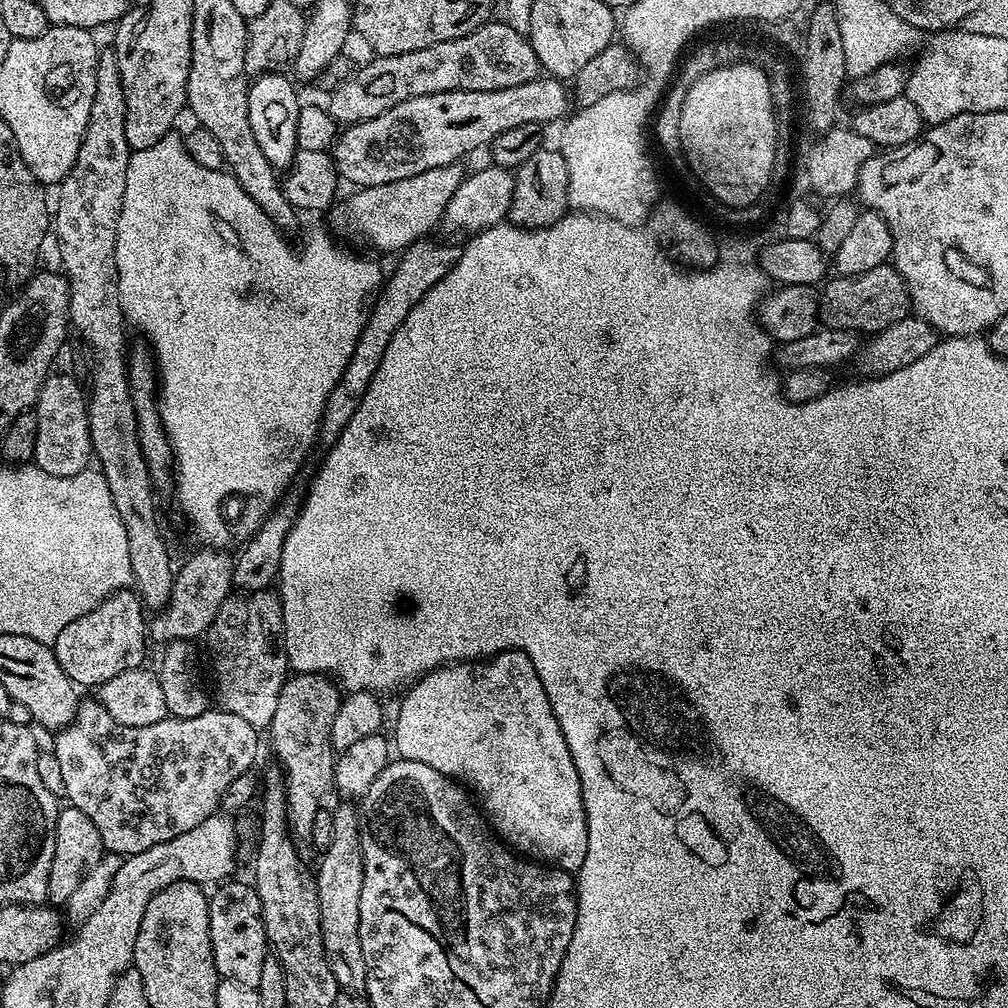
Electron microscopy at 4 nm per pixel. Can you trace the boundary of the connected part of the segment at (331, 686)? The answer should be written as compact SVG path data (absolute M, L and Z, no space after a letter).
M314 672L289 675L278 694L274 718L268 723L266 735L272 743L282 769L284 794L288 801L288 822L297 837L311 837L314 814L325 803L324 795L333 787L334 753L330 742L330 726L342 699L337 681Z

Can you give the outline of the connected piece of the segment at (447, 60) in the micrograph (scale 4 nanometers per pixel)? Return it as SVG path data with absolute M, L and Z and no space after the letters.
M489 22L462 38L438 42L434 46L426 46L422 50L372 58L365 68L357 67L347 80L343 80L336 88L331 89L329 96L332 97L326 101L328 113L332 115L332 119L336 121L337 125L349 126L378 118L391 107L398 106L400 102L407 99L418 98L419 95L454 90L506 90L507 87L516 87L535 80L541 75L542 69L527 35L512 30L505 22L496 23Z

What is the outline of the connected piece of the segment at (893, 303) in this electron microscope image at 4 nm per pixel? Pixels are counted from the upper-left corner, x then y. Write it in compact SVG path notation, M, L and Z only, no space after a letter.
M891 263L874 266L874 270L866 270L866 274L861 276L840 276L835 279L829 279L823 285L824 292L822 288L819 293L823 327L875 334L910 315L910 301L904 280Z

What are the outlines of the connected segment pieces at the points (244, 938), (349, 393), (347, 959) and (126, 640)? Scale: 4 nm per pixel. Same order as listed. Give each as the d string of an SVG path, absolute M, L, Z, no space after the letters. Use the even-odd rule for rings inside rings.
M237 878L229 879L221 883L220 888L214 891L208 898L208 909L210 910L210 942L212 943L212 953L214 954L214 966L218 970L221 980L233 980L242 982L242 986L255 988L258 986L258 977L262 974L262 962L270 954L268 947L268 935L262 922L262 906L256 893L255 887L251 883L243 884Z
M433 238L415 240L410 247L403 249L399 253L400 261L396 264L396 269L392 272L392 277L388 280L384 292L375 293L374 303L367 313L364 321L364 328L360 331L358 342L354 346L354 354L350 354L350 362L346 362L346 370L339 373L336 385L329 390L328 396L323 397L324 411L320 413L320 431L318 433L318 444L321 449L333 448L350 418L358 410L362 398L368 393L370 382L378 370L378 366L384 361L386 346L390 346L390 338L406 322L406 314L418 306L418 302L430 291L456 263L458 256L448 244L439 244ZM376 300L376 305L375 304ZM373 307L373 308L372 308Z
M340 802L337 808L331 809L334 830L330 837L330 846L322 849L324 856L320 860L320 869L315 869L316 897L320 907L320 929L322 930L322 942L330 962L330 970L334 974L337 985L345 993L360 994L364 992L364 979L366 978L366 962L362 958L362 942L360 941L360 915L358 914L358 902L362 894L362 850L360 849L360 818L355 807L351 803Z
M121 590L113 596L107 596L100 605L82 618L74 618L62 634L54 641L54 651L58 666L77 686L106 683L114 674L122 670L141 667L144 661L144 636L146 640L146 615L140 603L139 595L132 590Z

